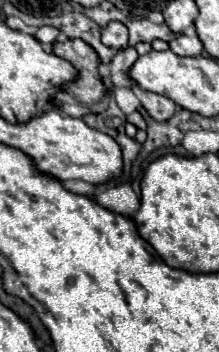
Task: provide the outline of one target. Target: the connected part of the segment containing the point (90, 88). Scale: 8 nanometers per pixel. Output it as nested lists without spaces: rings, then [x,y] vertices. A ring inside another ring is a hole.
[[[82,40],[56,42],[54,54],[60,58],[66,58],[78,70],[78,80],[64,86],[64,90],[70,96],[74,96],[78,102],[82,102],[86,106],[96,104],[106,98],[106,86],[98,72],[100,58],[92,46],[84,44]]]

